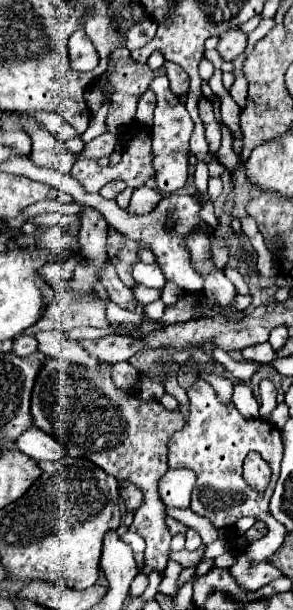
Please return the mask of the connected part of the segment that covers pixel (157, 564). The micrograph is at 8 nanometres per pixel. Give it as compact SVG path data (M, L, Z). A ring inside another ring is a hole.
M46 357L42 363L42 369L36 377L34 391L32 391L32 417L34 425L58 439L68 451L70 457L82 457L90 459L94 465L102 467L106 473L114 475L118 485L122 483L134 483L138 489L144 491L144 509L142 513L136 513L134 523L130 525L130 531L136 531L138 535L144 537L146 541L146 551L144 551L144 567L142 573L150 573L152 569L164 571L168 553L170 553L170 531L166 527L166 513L164 513L164 503L158 494L158 479L168 471L166 463L166 441L170 435L178 429L184 427L184 415L176 411L168 411L162 407L160 401L142 401L134 395L128 395L126 391L118 389L112 381L112 365L102 363L96 371L90 371L82 365L68 363L62 359L52 359Z

